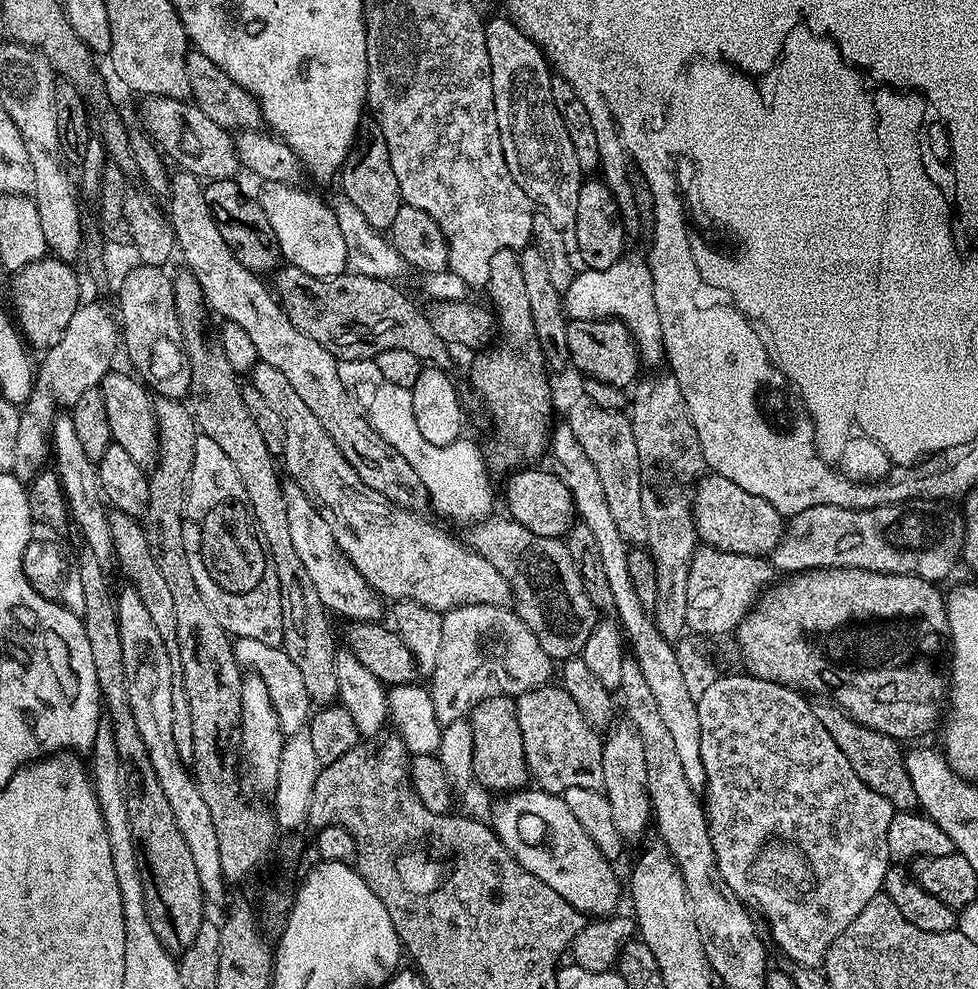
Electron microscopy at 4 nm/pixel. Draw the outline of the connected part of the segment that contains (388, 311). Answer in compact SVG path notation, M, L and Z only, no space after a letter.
M291 266L281 267L279 271L275 273L274 279L276 279L276 288L274 284L275 295L278 297L281 308L288 313L290 322L294 322L294 326L298 326L298 330L302 330L302 334L314 338L314 342L318 342L322 345L330 355L336 357L337 361L345 362L344 360L364 360L366 358L372 360L375 359L377 354L384 350L400 349L409 350L410 354L414 354L414 356L418 357L421 362L431 364L435 368L443 368L445 370L451 369L452 356L450 354L451 349L449 348L449 345L434 333L434 328L432 323L429 322L427 315L422 310L420 312L417 306L398 287L396 287L398 285L393 281L372 279L368 275L358 275L351 270L341 273L339 276L327 276L327 278L323 280L322 278L311 276L310 274L306 274L302 270L298 270Z

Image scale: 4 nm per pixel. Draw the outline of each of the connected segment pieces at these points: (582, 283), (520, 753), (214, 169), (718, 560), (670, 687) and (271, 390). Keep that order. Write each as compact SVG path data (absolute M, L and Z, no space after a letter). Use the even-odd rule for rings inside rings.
M625 254L614 266L606 270L584 268L577 271L574 282L562 294L564 311L572 318L615 318L623 322L634 338L645 365L656 364L665 359L662 340L662 322L658 318L658 306L654 306L654 282L652 271L643 255Z
M503 695L481 701L472 709L470 723L474 734L475 783L484 790L497 788L500 794L521 791L529 783L530 777L515 699Z
M149 96L143 103L140 108L143 131L151 136L153 143L171 163L172 160L176 163L177 169L199 176L204 182L230 180L237 175L236 171L241 171L233 133L208 118L198 105L169 96Z
M701 543L694 550L694 558L690 562L690 582L686 582L688 628L701 638L735 633L773 580L774 569L765 557L734 554Z
M560 422L550 432L551 467L570 490L572 501L576 507L579 523L590 528L598 542L610 590L614 594L615 615L622 625L633 655L638 662L638 670L642 670L646 683L650 686L650 694L658 705L658 710L666 722L672 735L678 759L682 761L682 771L686 774L686 782L697 790L706 785L706 770L702 766L702 726L698 726L698 706L694 698L690 698L689 687L685 683L685 675L679 666L678 654L673 641L665 638L658 630L649 608L642 606L638 594L634 594L634 582L630 582L628 567L629 543L618 534L618 525L610 514L610 505L606 502L606 493L602 491L602 481L598 478L598 470L586 458L586 450L578 446L578 438L574 438L574 430L570 430L567 422ZM560 424L560 425L559 425Z
M260 362L252 369L250 379L251 387L266 398L266 406L286 426L283 470L292 475L289 477L330 526L344 556L350 558L375 592L392 602L413 600L441 614L463 604L507 605L511 601L512 591L506 578L482 554L472 551L467 543L459 544L430 521L416 516L420 514L415 511L393 504L378 490L366 486L280 370Z

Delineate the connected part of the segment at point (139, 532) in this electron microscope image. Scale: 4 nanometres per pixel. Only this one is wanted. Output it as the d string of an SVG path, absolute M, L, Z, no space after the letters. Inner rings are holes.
M113 511L108 520L113 536L115 563L120 563L120 568L128 579L125 580L127 587L133 588L138 598L142 598L146 610L150 613L150 619L153 620L158 635L162 637L162 643L166 646L166 654L174 659L178 651L178 626L174 619L174 602L170 598L170 589L166 586L162 573L154 562L154 554L150 554L150 542L146 542L143 527L125 512Z

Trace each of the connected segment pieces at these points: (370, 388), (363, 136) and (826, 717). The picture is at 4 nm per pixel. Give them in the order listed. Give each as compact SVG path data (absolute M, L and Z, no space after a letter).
M380 380L376 384L368 384L361 390L358 395L358 404L362 409L363 415L367 416L369 424L394 450L398 450L398 454L402 454L402 458L406 458L406 462L410 462L410 466L414 466L414 474L420 476L420 482L424 485L425 493L430 497L430 504L437 508L444 516L453 516L456 520L472 520L471 522L479 522L489 519L492 508L492 484L488 481L485 473L484 460L485 453L472 440L461 438L452 444L448 444L444 448L434 446L430 442L426 442L426 438L422 438L421 431L418 430L418 422L414 422L414 406L412 405L412 394L407 388L399 388L390 382Z
M361 119L360 129L356 132L356 142L344 159L344 167L338 173L339 180L344 187L343 199L358 206L359 213L362 218L366 218L366 222L370 222L370 226L377 230L391 229L402 201L398 190L398 177L394 174L394 166L390 166L390 150L376 120Z
M816 702L812 704L812 709L818 722L826 726L830 738L838 742L838 750L846 754L846 762L850 762L854 774L858 774L858 778L862 778L862 782L866 782L870 790L882 793L891 802L893 809L901 812L910 812L917 807L910 774L906 774L904 769L904 756L902 751L900 752L901 745L894 738L878 730L870 730L862 726L853 716L847 716L835 702Z

